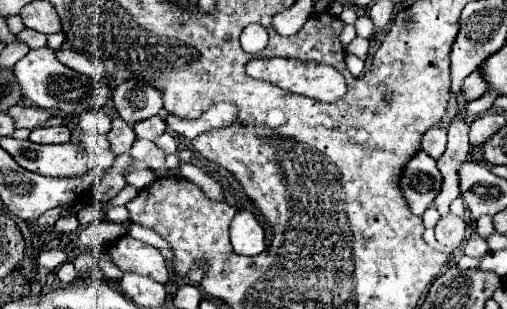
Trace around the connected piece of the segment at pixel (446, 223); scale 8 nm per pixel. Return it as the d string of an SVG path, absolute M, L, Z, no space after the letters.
M457 215L441 217L439 223L435 225L437 241L451 249L457 249L465 241L465 231L467 231L467 223Z

